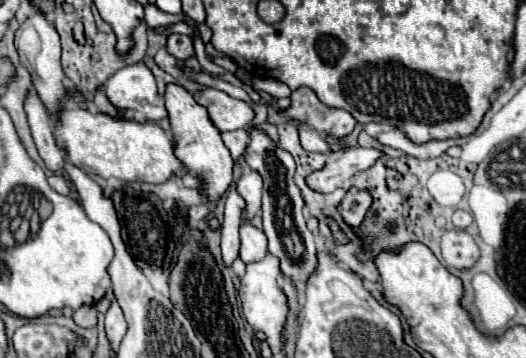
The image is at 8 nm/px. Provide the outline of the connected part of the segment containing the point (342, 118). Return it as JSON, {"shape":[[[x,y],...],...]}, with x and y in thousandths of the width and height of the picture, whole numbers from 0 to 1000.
{"shape":[[[570,243],[570,249],[555,254],[555,265],[551,265],[551,299],[536,304],[532,321],[544,327],[544,332],[555,332],[567,349],[570,399],[574,399],[578,416],[586,416],[586,422],[608,422],[608,427],[627,422],[631,416],[631,394],[650,394],[677,355],[677,332],[662,310],[635,304],[635,299],[624,299],[624,293],[608,288],[605,271],[601,271],[601,260],[593,249],[586,249],[586,243]]]}

